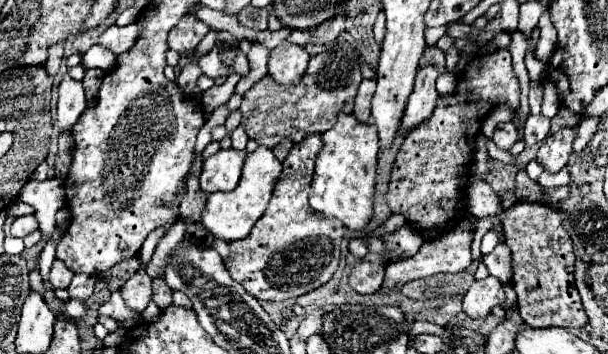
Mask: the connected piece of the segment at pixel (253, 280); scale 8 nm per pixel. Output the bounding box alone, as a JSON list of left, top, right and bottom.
[224,135,342,301]

